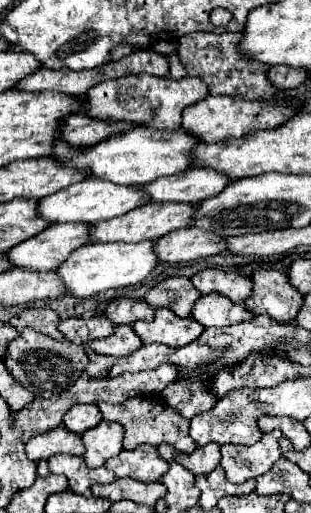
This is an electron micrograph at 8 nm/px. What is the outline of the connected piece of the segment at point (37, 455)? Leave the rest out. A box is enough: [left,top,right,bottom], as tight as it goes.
[26,426,84,462]

